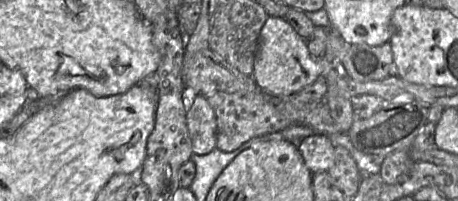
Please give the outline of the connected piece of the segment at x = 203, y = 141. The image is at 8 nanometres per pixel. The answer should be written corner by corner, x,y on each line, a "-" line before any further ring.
195,95
191,98
186,114
186,127
192,153
205,155
216,148
216,118
204,96

